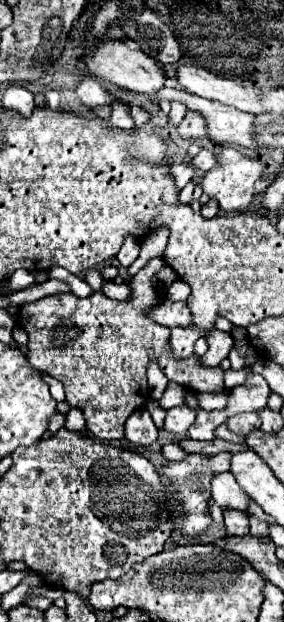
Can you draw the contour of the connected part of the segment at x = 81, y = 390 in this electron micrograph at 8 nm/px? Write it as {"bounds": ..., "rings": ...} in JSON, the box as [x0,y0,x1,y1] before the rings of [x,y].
{"bounds":[19,258,223,438],"rings":[[[153,258],[133,276],[133,300],[127,302],[111,300],[103,292],[93,292],[87,298],[79,298],[73,292],[61,292],[19,308],[21,326],[29,336],[29,364],[63,382],[65,400],[69,406],[83,410],[87,428],[95,438],[123,438],[125,420],[147,404],[149,386],[145,370],[149,364],[149,348],[154,350],[169,381],[195,392],[223,390],[221,368],[203,368],[195,354],[184,359],[173,358],[169,350],[169,328],[159,326],[145,314],[147,298],[159,298],[159,288],[155,290],[151,276],[155,276],[163,264],[163,260]]]}

